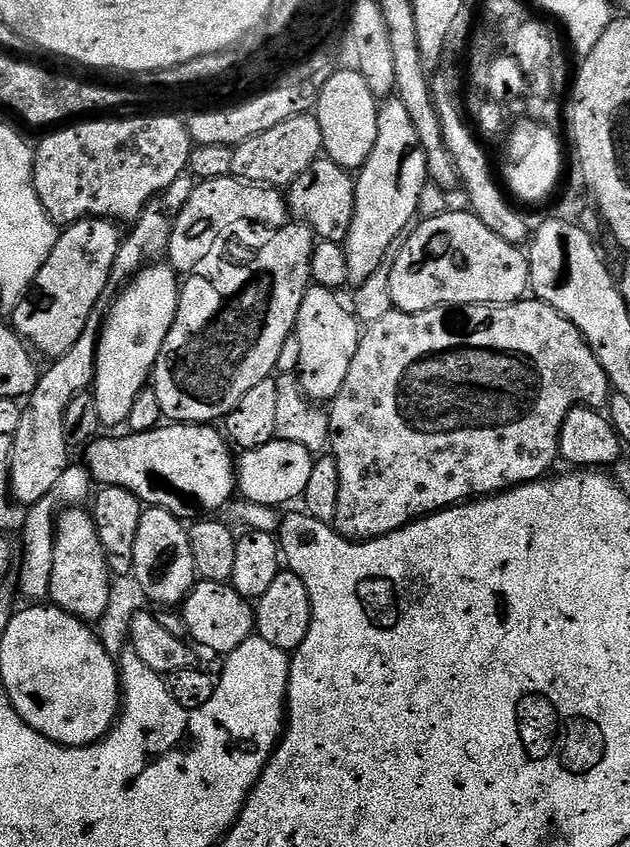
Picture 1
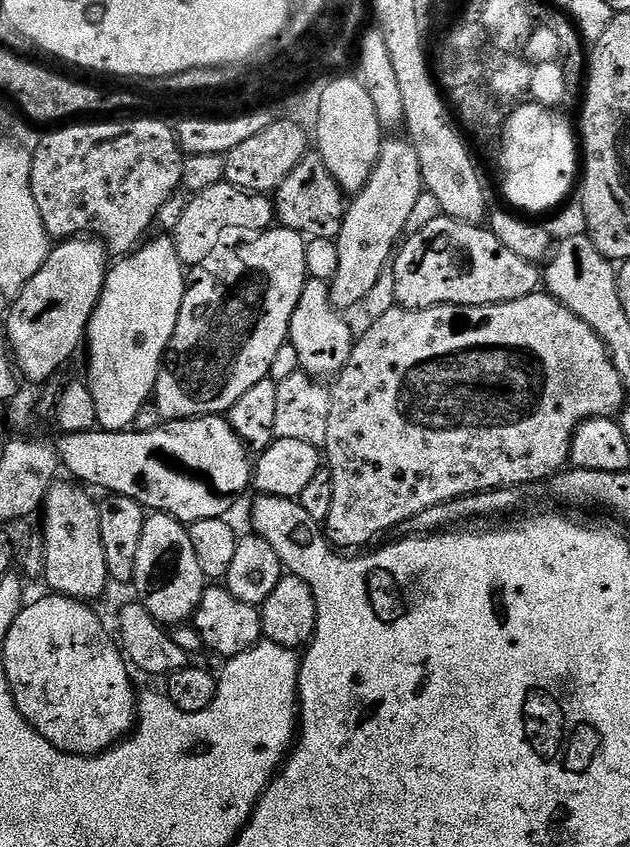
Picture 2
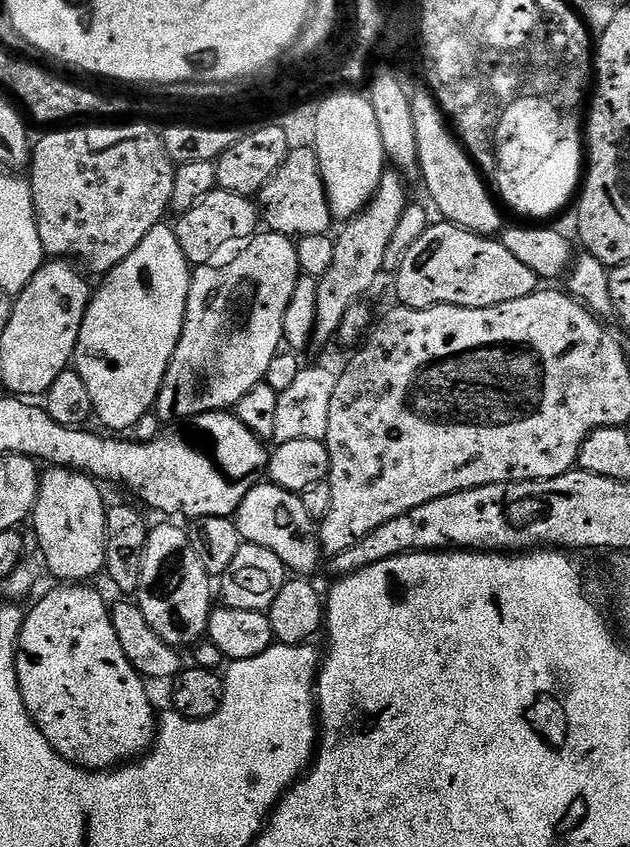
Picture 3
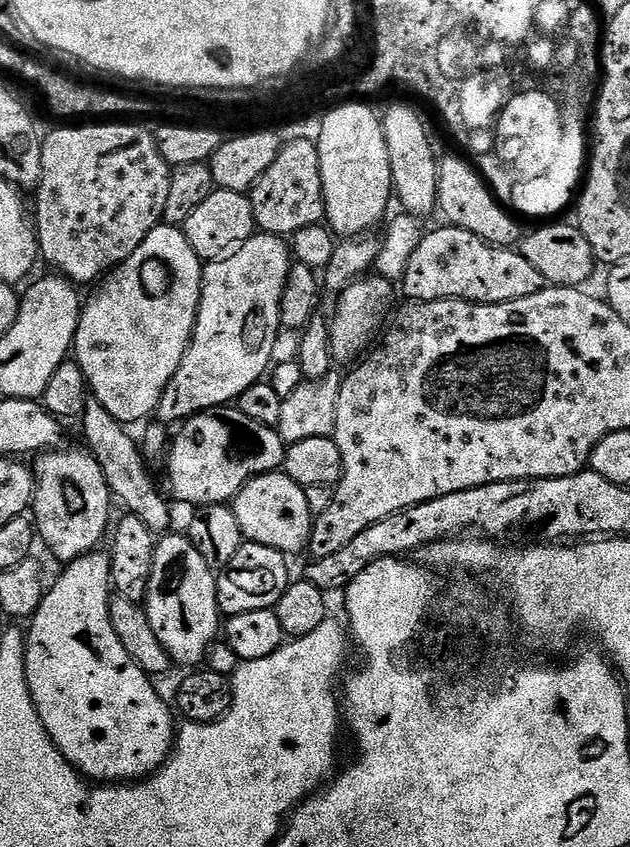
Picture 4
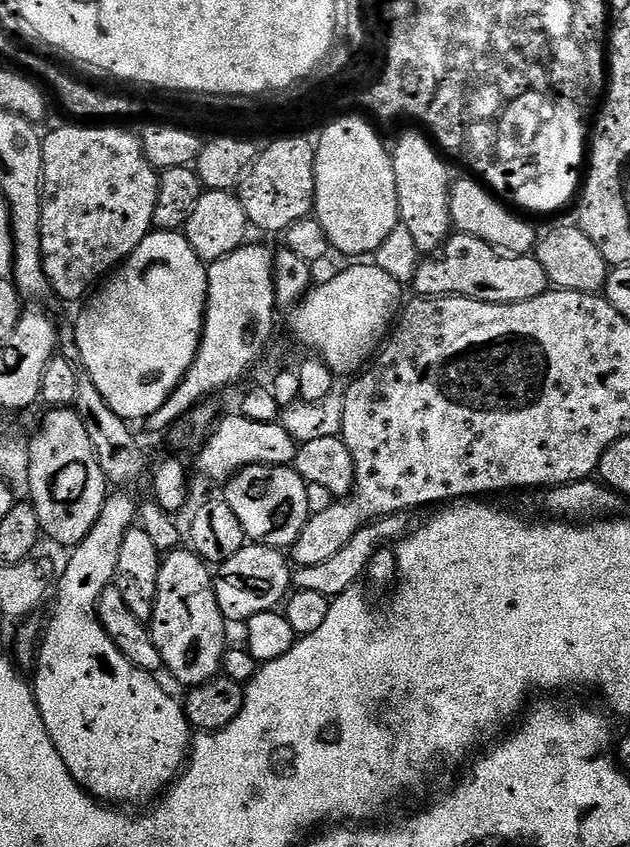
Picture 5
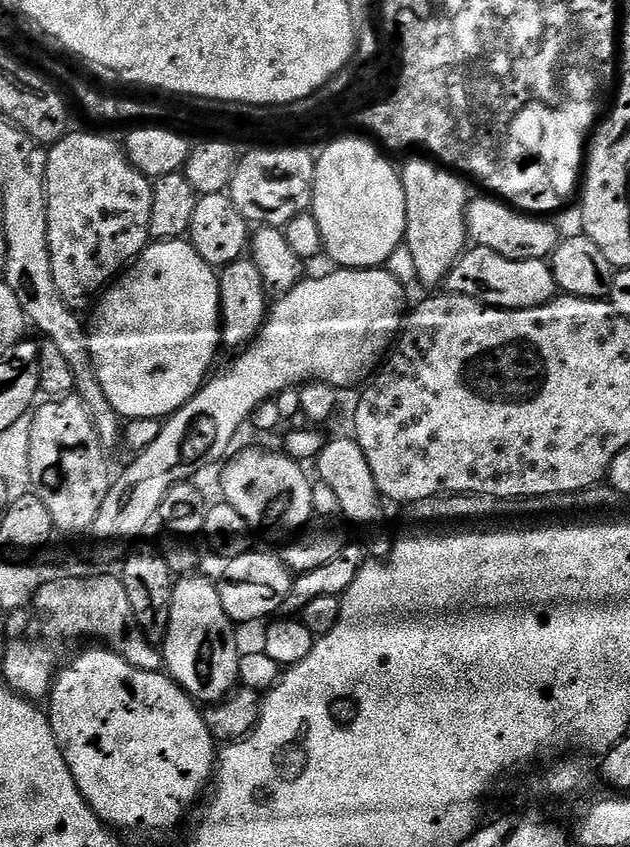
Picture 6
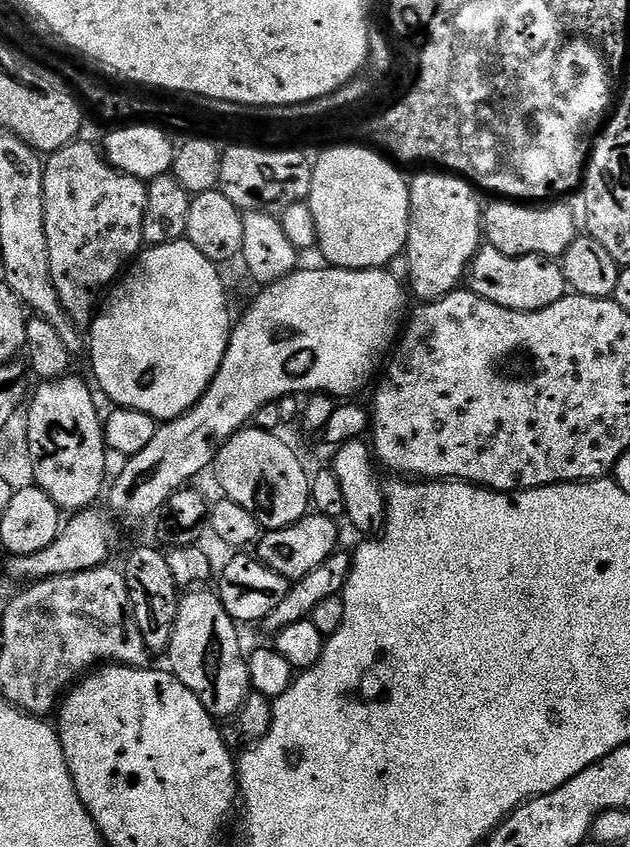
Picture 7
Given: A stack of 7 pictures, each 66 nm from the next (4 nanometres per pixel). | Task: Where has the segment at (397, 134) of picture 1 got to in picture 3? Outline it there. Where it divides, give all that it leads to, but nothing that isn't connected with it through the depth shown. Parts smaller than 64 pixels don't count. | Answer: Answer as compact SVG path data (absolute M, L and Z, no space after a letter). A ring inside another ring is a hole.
M395 170L385 171L374 198L357 216L343 225L340 236L335 237L334 262L318 280L318 314L312 331L312 344L326 344L337 339L342 322L353 305L376 284L384 259L392 248L392 239L404 220L408 208L408 188L405 177Z

